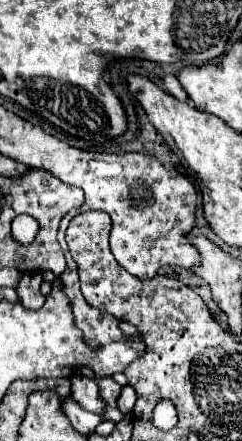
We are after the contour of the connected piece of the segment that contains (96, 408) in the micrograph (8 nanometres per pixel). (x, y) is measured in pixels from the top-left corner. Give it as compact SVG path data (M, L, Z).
M73 376L71 380L71 398L85 410L101 414L105 408L105 402L99 396L99 388L95 380L89 380L85 376Z

